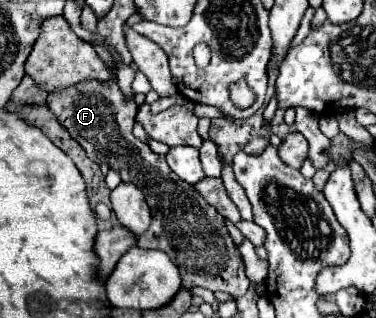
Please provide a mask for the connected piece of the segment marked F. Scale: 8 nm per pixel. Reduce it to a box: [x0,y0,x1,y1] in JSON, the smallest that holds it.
[47,67,251,297]

